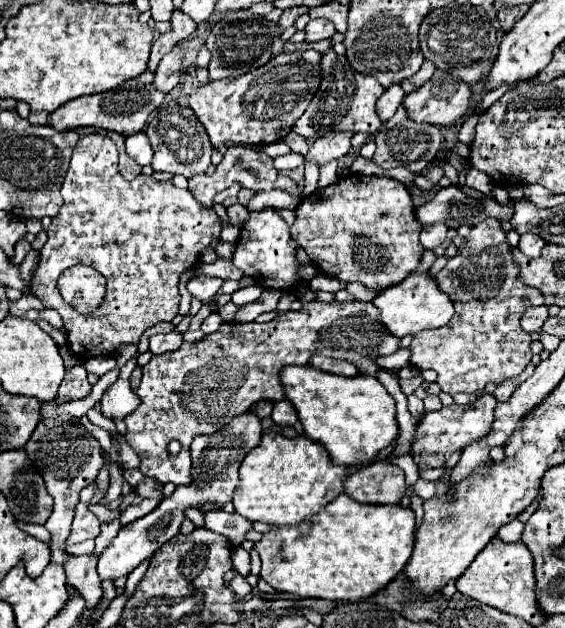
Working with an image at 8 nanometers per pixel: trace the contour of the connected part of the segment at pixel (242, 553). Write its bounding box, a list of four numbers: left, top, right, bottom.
[231,547,249,577]

